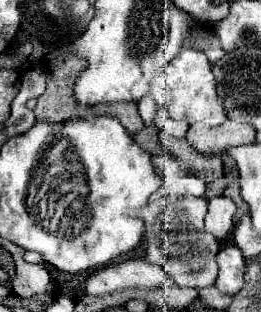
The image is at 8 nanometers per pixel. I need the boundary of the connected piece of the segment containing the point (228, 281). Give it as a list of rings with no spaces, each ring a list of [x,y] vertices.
[[[226,246],[218,254],[218,266],[220,274],[216,280],[216,286],[222,294],[234,296],[244,288],[244,256],[236,246]]]

